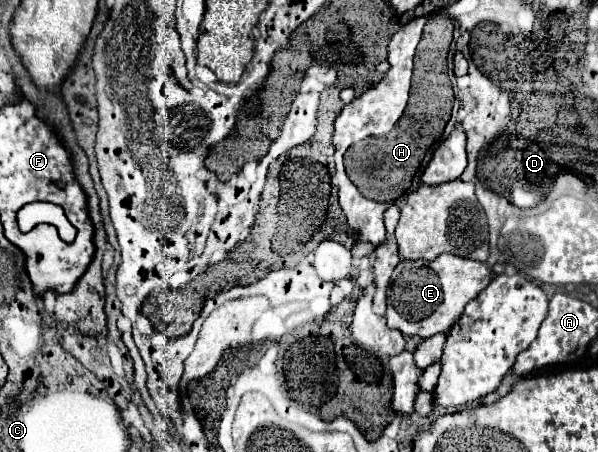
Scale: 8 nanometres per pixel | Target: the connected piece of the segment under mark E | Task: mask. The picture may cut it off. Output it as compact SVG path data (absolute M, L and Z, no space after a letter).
M442 254L438 256L434 262L428 264L418 264L418 262L406 262L402 260L390 280L390 294L388 294L388 310L386 310L386 320L388 326L402 332L404 336L418 336L422 340L438 334L438 332L448 332L452 328L452 324L456 324L464 312L464 306L480 294L480 290L484 290L490 280L494 278L492 268L488 268L482 262L474 262L474 260L466 260L466 258L458 258L454 254Z

